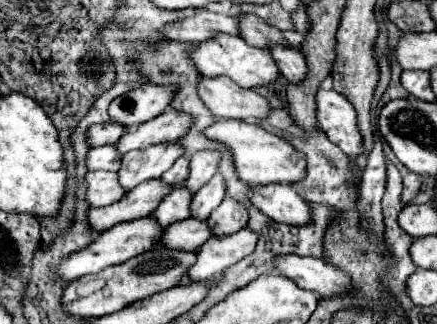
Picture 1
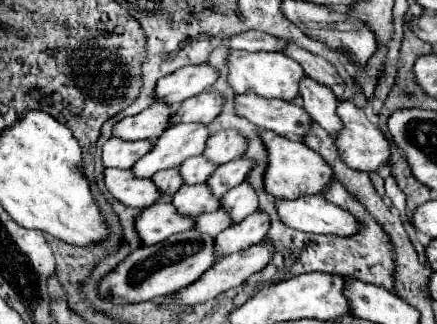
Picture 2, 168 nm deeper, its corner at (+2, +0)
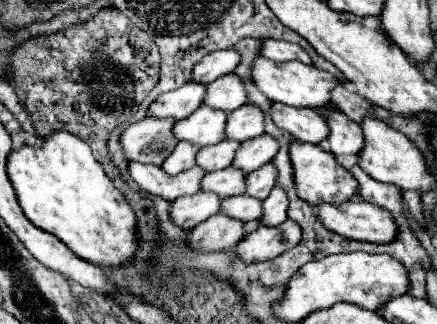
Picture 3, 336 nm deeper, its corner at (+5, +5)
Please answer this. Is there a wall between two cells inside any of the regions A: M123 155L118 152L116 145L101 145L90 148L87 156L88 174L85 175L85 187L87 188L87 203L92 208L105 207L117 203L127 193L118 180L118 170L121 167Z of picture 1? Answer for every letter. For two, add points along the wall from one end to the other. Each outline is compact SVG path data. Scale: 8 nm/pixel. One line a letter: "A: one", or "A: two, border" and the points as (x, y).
A: two, border (89, 171), (102, 169), (116, 172)

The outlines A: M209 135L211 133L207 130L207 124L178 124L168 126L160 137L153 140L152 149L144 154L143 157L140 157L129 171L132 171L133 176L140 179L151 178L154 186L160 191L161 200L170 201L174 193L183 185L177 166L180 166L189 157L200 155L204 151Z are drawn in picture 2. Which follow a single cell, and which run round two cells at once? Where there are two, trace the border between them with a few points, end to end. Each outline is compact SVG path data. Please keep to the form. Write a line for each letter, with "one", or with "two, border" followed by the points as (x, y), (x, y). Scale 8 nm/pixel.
A: two, border (176, 168), (160, 169), (151, 178)

